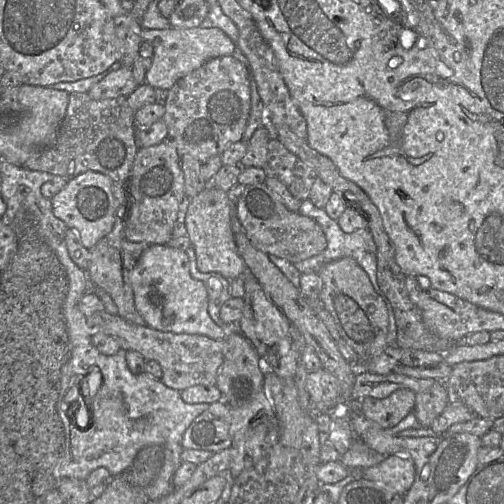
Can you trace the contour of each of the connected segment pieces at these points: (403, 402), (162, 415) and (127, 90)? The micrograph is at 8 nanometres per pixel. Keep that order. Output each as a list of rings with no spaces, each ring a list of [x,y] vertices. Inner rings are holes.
[[[398,389],[383,399],[364,397],[359,401],[360,412],[383,429],[396,426],[415,408],[416,393]]]
[[[38,193],[36,205],[41,211],[38,222],[39,234],[53,249],[69,278],[69,290],[63,305],[63,313],[70,340],[70,356],[62,367],[60,392],[57,401],[57,410],[65,435],[65,451],[55,467],[54,477],[57,480],[64,478],[86,480],[92,471],[101,467],[106,468],[112,477],[120,476],[131,468],[141,449],[149,445],[159,445],[164,449],[163,464],[153,481],[143,490],[147,497],[147,503],[159,500],[175,489],[173,477],[182,462],[181,453],[184,450],[182,446],[184,433],[194,419],[208,409],[209,404],[188,404],[182,399],[180,391],[167,387],[150,374],[146,372],[141,374],[132,373],[127,366],[123,351],[114,355],[104,355],[98,351],[92,342],[92,332],[87,325],[87,317],[81,312],[79,307],[82,297],[88,292],[94,292],[91,291],[94,284],[89,280],[86,271],[79,268],[71,259],[65,242],[68,227],[53,214],[51,200],[44,197],[42,193]],[[95,371],[99,371],[101,375],[101,386],[96,395],[88,400],[89,385],[87,380],[93,378],[91,372]]]
[[[120,66],[109,72],[87,92],[94,100],[128,97],[138,86],[132,67]]]

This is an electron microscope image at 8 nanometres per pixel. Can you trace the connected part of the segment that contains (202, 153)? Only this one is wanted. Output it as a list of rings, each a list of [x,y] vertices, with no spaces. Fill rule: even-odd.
[[[233,55],[210,59],[168,90],[164,108],[163,119],[168,128],[168,139],[175,145],[180,157],[189,154],[203,163],[213,156],[221,156],[229,145],[243,139],[251,108],[249,71]]]

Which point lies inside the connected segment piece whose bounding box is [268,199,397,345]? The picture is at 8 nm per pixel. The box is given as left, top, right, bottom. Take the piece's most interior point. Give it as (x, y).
(359, 245)

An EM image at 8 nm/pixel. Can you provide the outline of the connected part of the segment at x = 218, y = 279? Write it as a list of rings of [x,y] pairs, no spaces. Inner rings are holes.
[[[194,248],[186,252],[190,261],[190,272],[193,278],[204,283],[208,293],[208,312],[211,319],[228,334],[238,331],[237,325],[228,325],[220,318],[222,305],[230,299],[230,280],[219,273],[202,273],[197,268]]]

